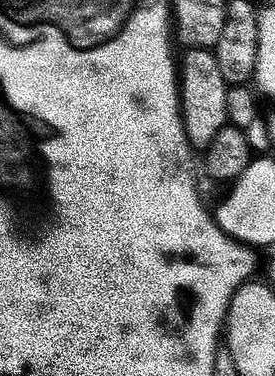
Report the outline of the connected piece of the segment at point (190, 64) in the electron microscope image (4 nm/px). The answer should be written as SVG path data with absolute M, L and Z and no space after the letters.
M191 48L187 56L180 60L180 107L182 121L186 127L186 137L194 150L205 150L216 142L216 134L230 124L228 114L228 94L231 87L220 74L220 62L216 62L209 48Z

